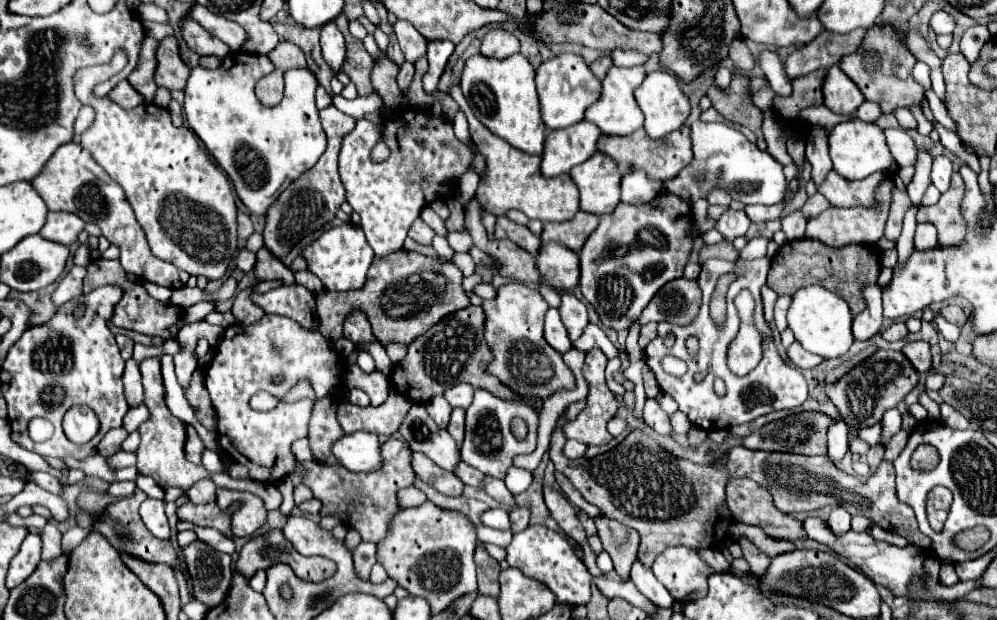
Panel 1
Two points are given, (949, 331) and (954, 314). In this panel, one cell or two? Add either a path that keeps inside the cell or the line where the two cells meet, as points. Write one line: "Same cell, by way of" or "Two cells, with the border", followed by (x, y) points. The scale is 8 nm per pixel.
Two cells, with the border (938, 314), (942, 316), (942, 318), (948, 320), (948, 322), (951, 322), (952, 324), (959, 326), (963, 330)

